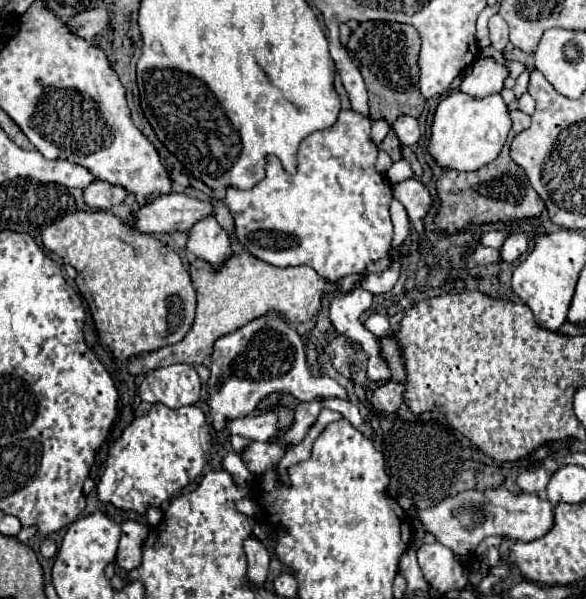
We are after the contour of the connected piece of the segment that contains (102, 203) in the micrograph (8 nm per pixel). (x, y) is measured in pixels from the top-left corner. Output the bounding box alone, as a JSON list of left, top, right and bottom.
[84,181,126,211]

